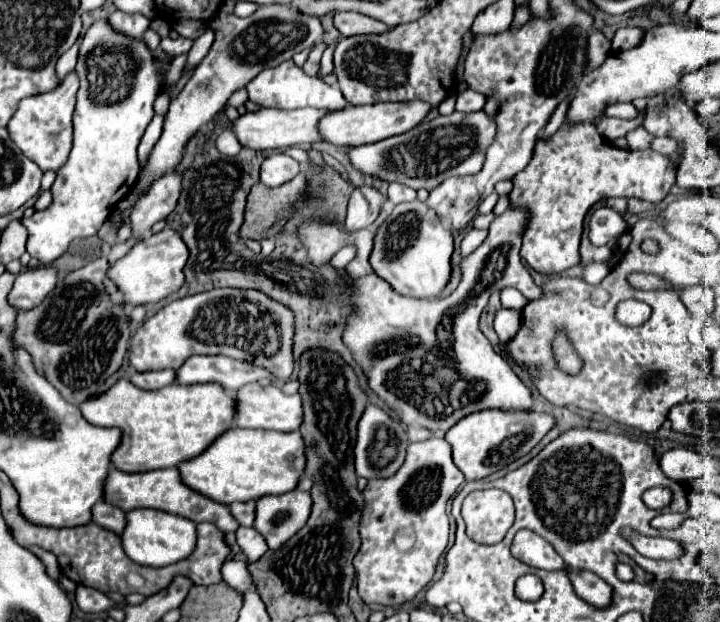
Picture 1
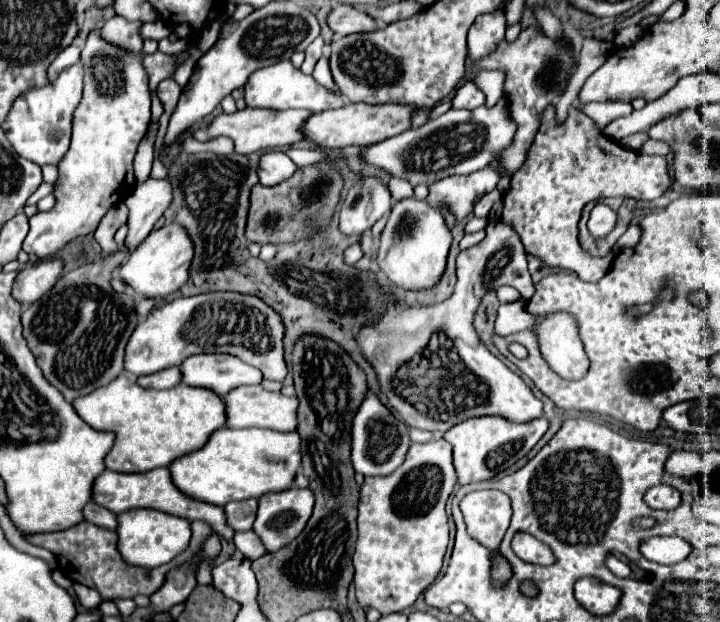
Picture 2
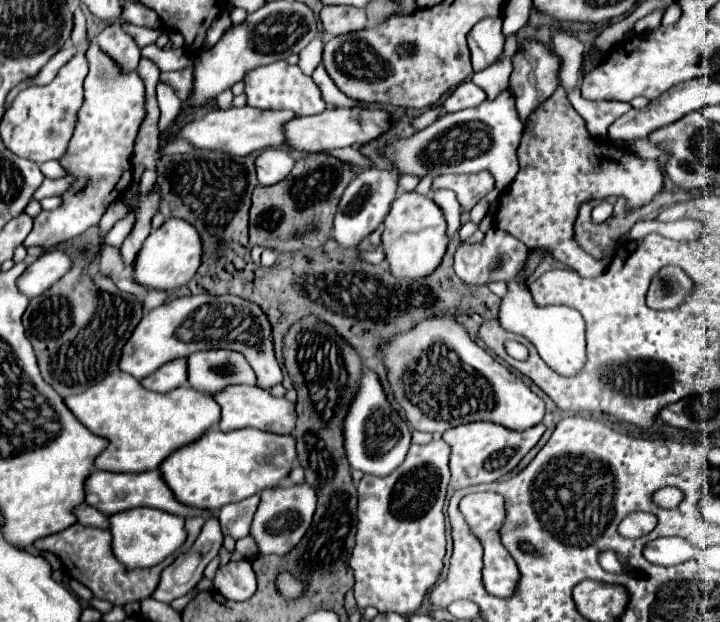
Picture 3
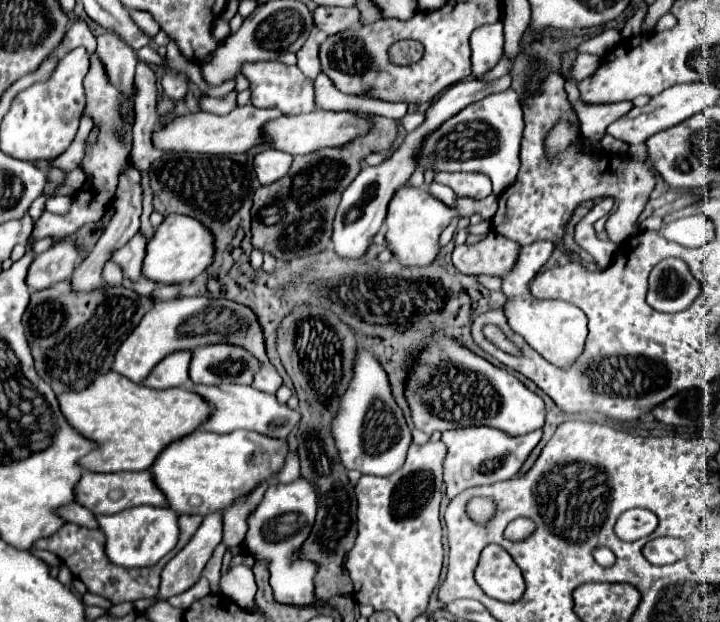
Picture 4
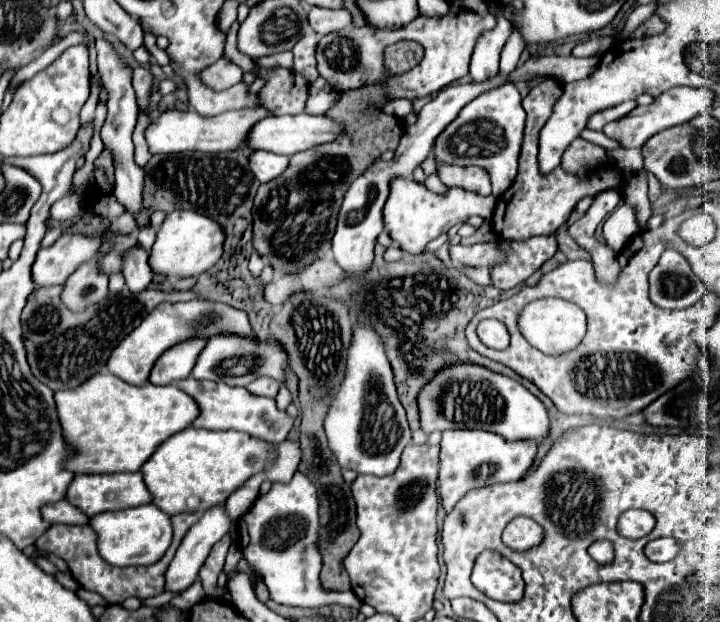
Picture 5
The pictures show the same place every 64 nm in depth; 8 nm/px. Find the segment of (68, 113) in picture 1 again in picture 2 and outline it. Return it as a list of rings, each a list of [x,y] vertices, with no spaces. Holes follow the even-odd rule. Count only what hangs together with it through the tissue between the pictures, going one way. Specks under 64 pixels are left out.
[[[80,62],[68,66],[60,72],[60,76],[42,88],[32,88],[18,96],[2,124],[8,142],[16,148],[20,156],[26,160],[36,162],[38,166],[44,164],[58,164],[60,158],[66,154],[70,146],[70,132],[72,132],[72,114],[80,104],[82,96],[82,76],[84,68]]]

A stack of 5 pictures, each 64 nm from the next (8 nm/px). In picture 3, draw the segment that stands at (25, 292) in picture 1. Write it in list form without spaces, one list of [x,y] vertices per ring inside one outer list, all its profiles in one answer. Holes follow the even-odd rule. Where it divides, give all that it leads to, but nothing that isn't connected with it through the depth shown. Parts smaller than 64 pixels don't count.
[[[48,250],[36,262],[32,262],[18,280],[20,292],[34,298],[46,292],[54,282],[58,282],[72,268],[72,260],[64,250]]]

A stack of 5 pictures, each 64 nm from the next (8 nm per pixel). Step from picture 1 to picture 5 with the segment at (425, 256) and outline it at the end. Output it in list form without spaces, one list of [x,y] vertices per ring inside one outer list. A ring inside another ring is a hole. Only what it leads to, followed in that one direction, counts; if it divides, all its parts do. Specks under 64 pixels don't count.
[[[398,176],[390,184],[390,196],[384,204],[384,230],[390,234],[394,242],[400,244],[402,250],[410,254],[424,252],[424,246],[438,238],[442,232],[448,232],[452,226],[462,224],[470,216],[482,216],[484,220],[492,218],[496,208],[494,196],[476,196],[474,192],[462,188],[448,188],[444,194],[430,192],[424,184]]]

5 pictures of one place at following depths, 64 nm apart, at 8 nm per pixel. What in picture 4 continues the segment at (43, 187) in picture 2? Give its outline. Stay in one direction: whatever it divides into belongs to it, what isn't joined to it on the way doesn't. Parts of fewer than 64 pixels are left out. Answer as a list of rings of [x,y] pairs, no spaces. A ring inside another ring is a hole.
[[[76,168],[66,174],[64,182],[60,186],[56,186],[51,182],[46,182],[42,194],[51,195],[74,195],[84,184],[86,175],[82,169]]]

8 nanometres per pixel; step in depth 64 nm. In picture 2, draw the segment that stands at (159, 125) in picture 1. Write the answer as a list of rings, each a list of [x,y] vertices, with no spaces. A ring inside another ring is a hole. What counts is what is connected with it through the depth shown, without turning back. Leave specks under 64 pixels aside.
[[[152,124],[150,128],[150,140],[146,138],[144,142],[140,142],[140,148],[138,148],[138,154],[136,154],[136,160],[134,160],[134,176],[136,176],[136,182],[144,182],[150,174],[150,168],[152,168],[152,148],[154,148],[154,140],[156,140],[156,130],[158,130],[158,124]]]

